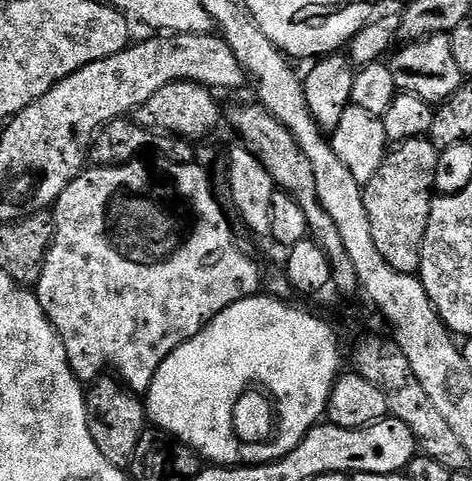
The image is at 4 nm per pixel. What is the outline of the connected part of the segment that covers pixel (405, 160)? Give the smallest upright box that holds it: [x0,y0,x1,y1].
[362,136,439,274]

